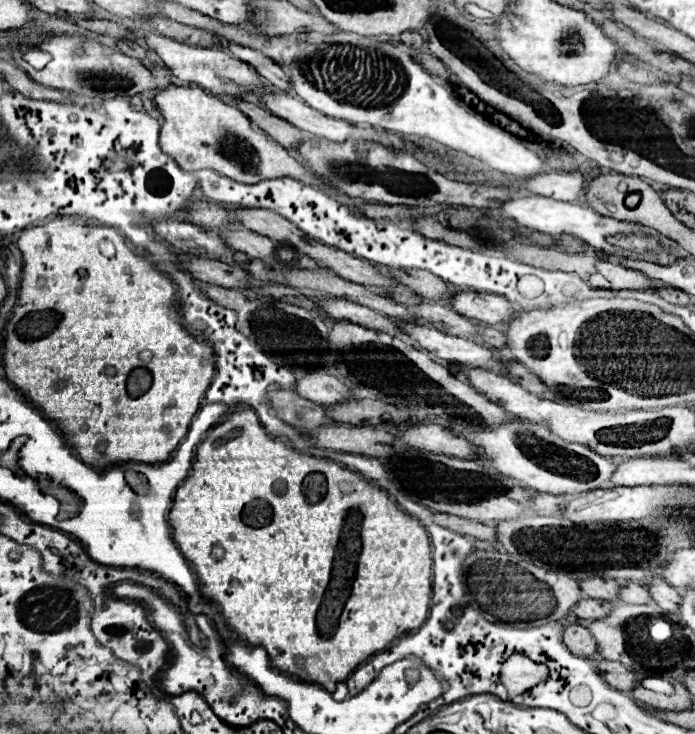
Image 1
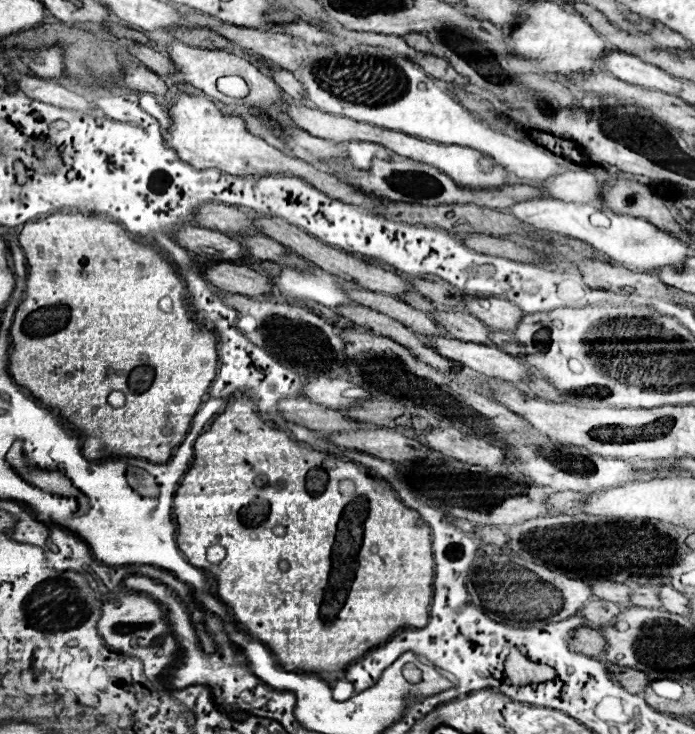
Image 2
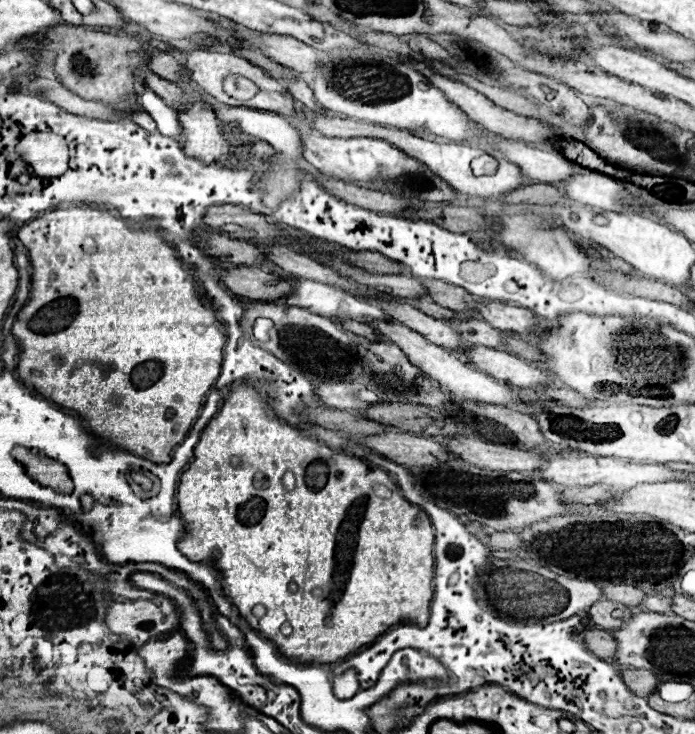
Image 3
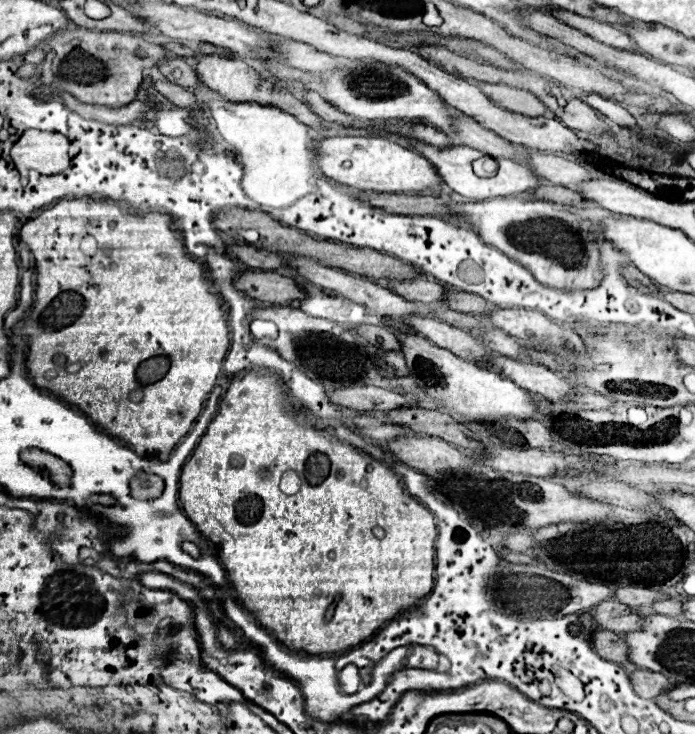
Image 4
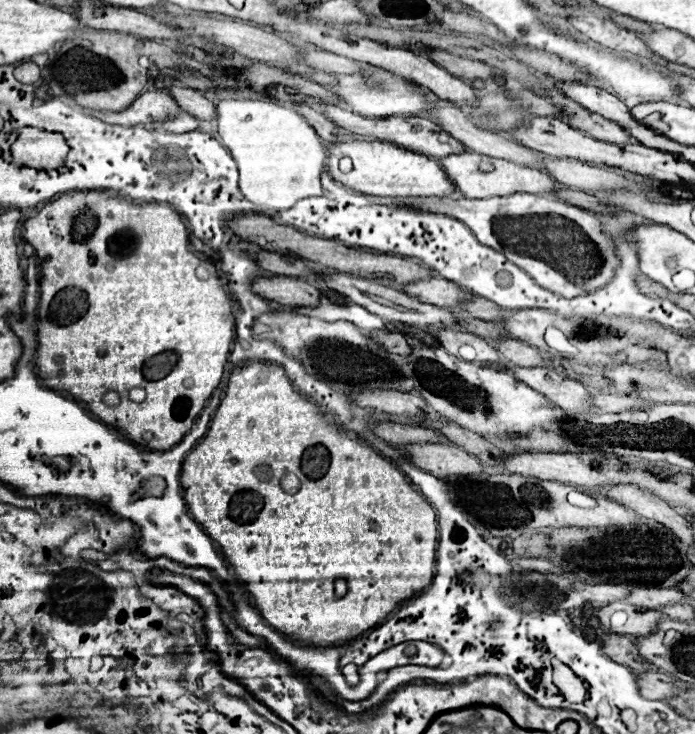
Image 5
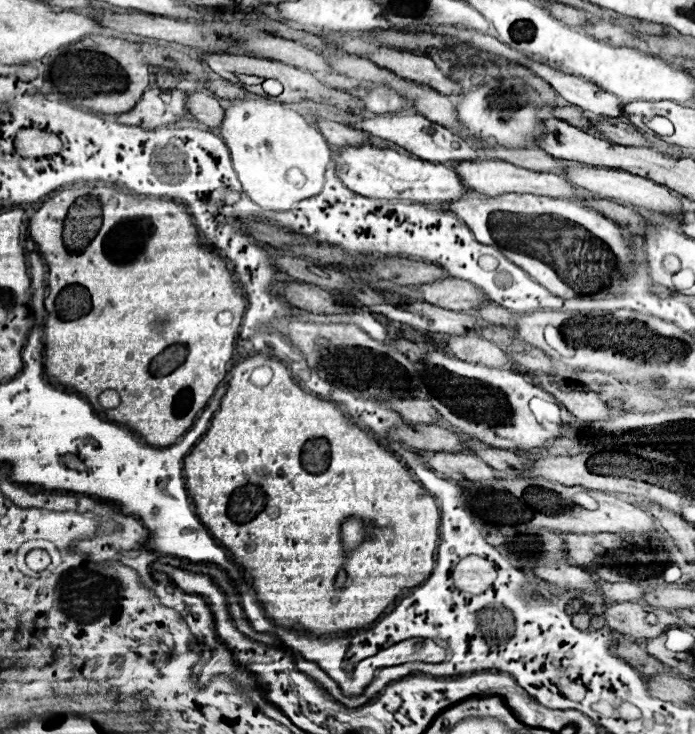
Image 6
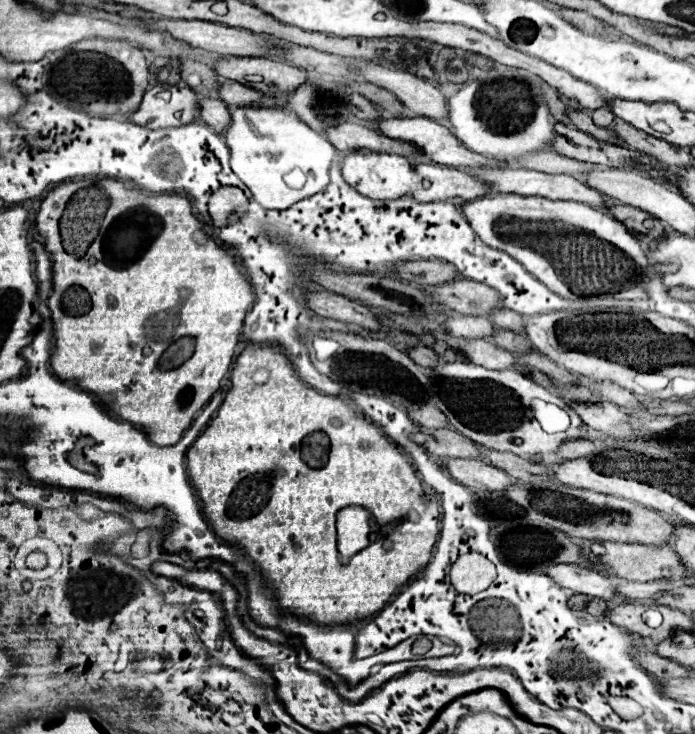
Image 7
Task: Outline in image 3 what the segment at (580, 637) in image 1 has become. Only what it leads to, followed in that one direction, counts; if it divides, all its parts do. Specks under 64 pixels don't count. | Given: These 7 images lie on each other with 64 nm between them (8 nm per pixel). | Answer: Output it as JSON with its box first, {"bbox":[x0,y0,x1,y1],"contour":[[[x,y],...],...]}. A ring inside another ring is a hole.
{"bbox":[584,630,618,660],"contour":[[[590,630],[590,632],[586,632],[584,634],[584,644],[586,644],[586,648],[590,652],[594,652],[596,656],[600,656],[604,660],[614,658],[616,648],[618,648],[616,638],[606,630]]]}

